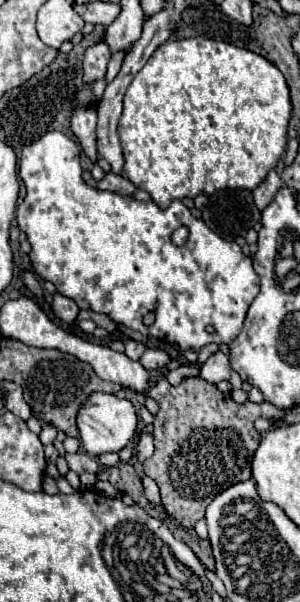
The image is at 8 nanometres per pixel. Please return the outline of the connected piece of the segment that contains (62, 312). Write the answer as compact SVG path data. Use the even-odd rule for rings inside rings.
M55 294L55 296L53 296L53 304L51 304L51 308L53 308L55 316L61 318L65 324L73 324L75 318L77 318L77 312L79 312L77 304L75 304L71 298L61 296L61 294Z

